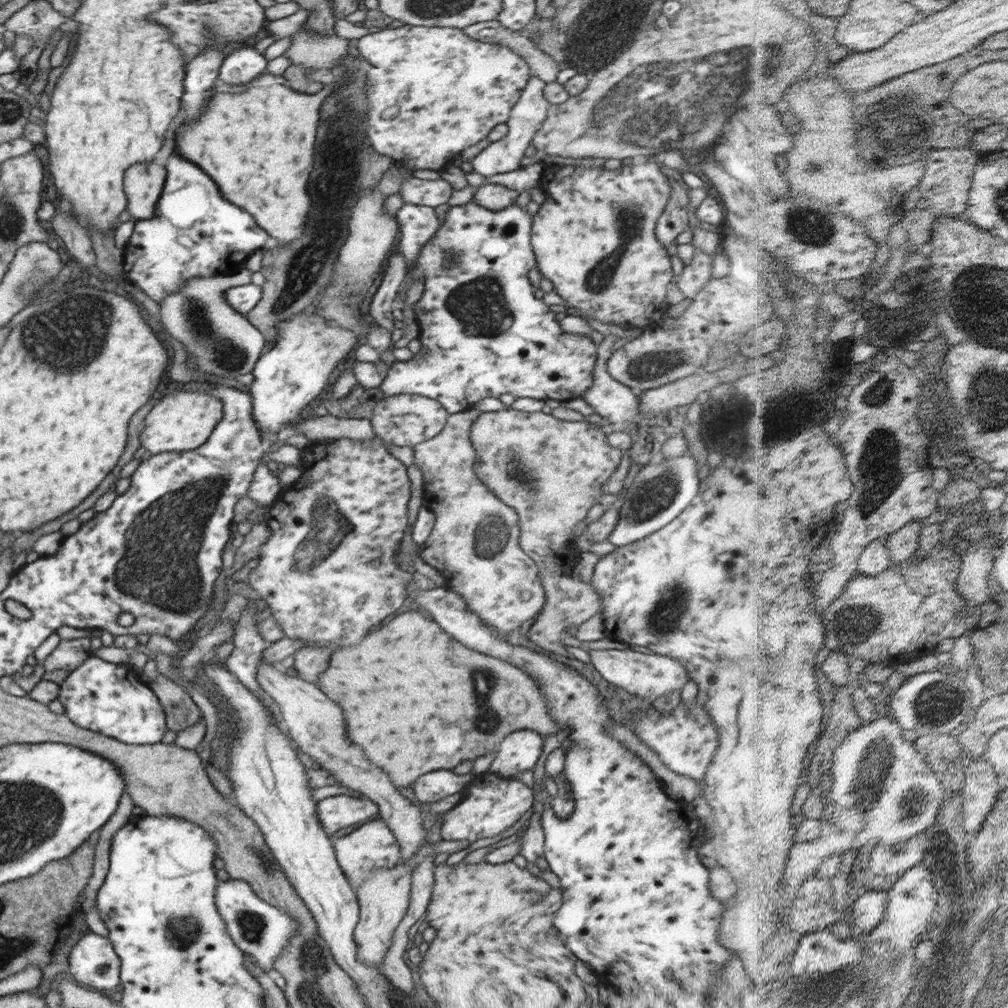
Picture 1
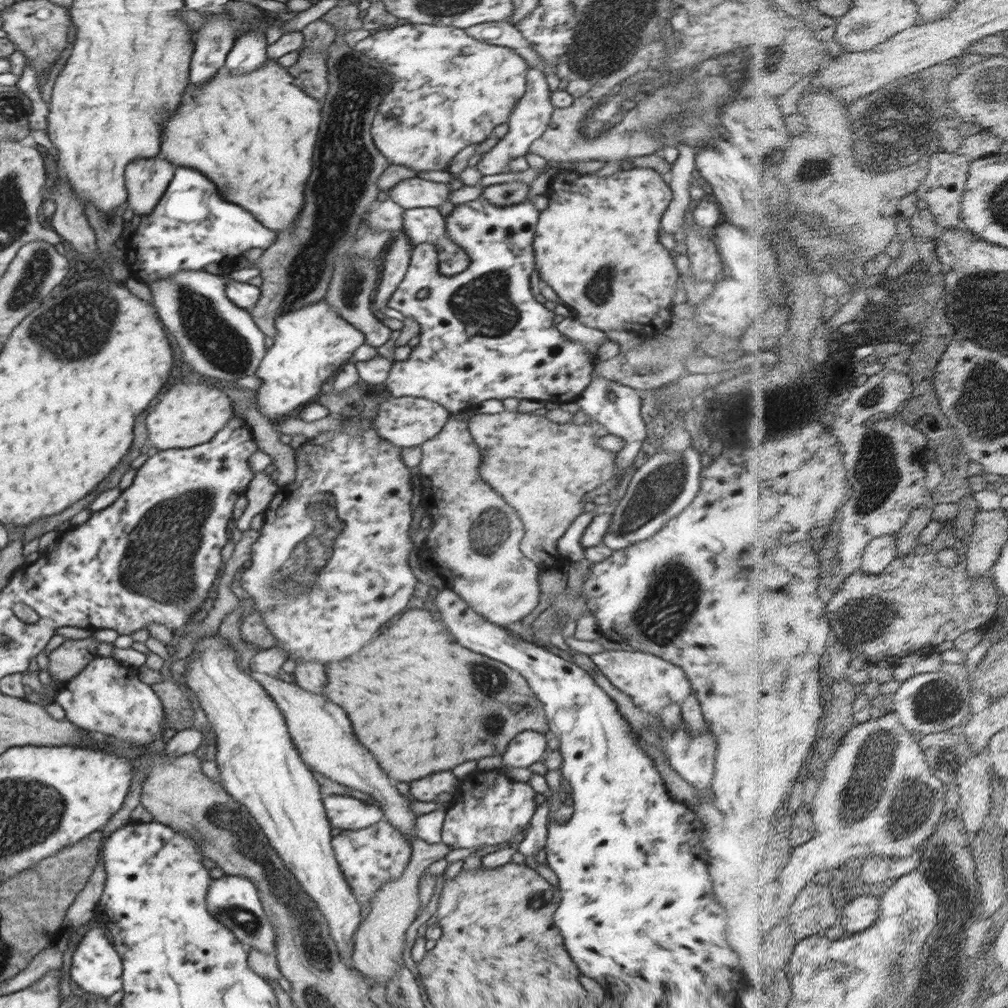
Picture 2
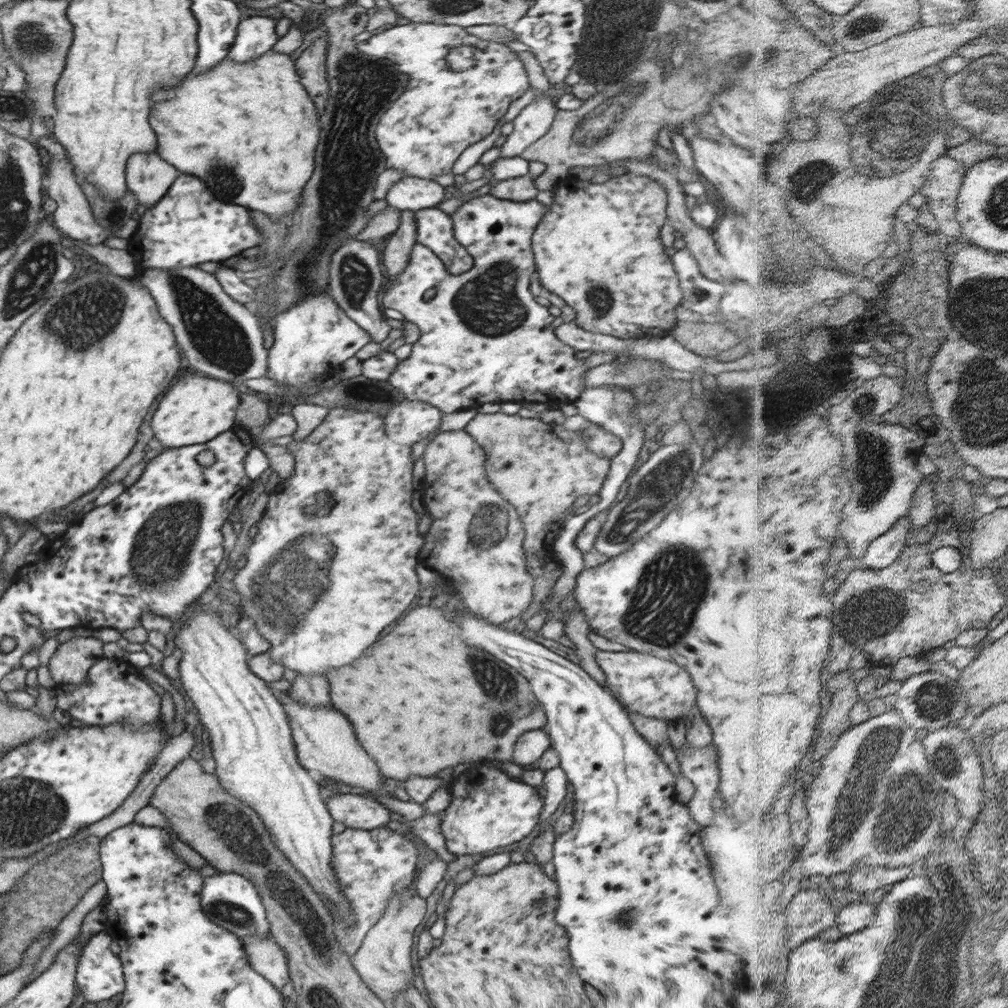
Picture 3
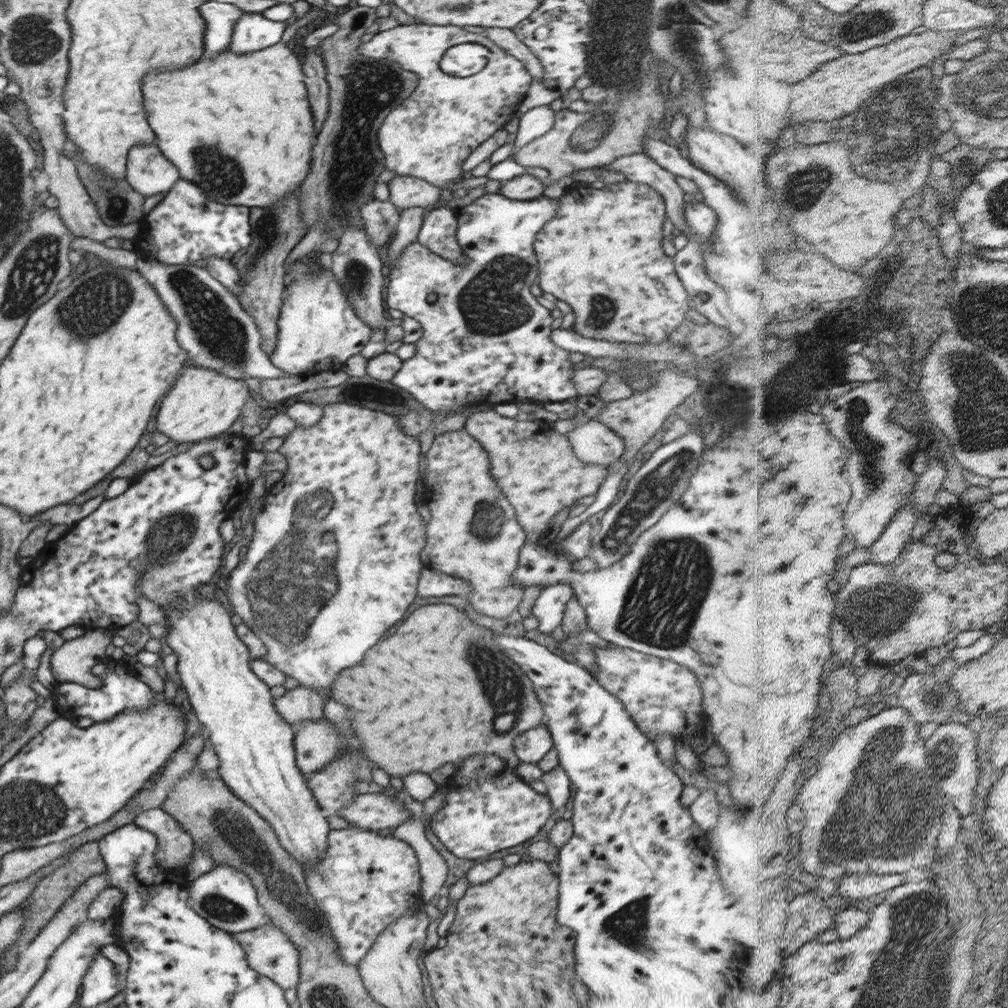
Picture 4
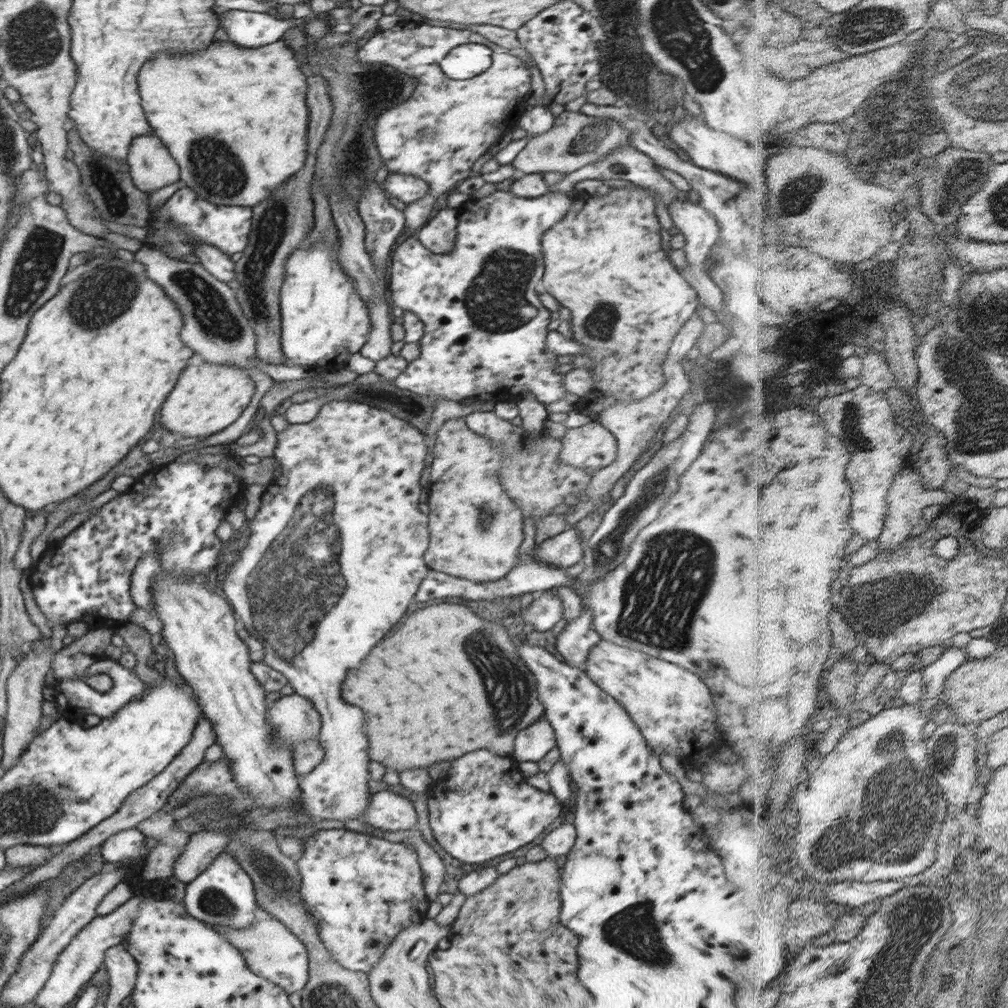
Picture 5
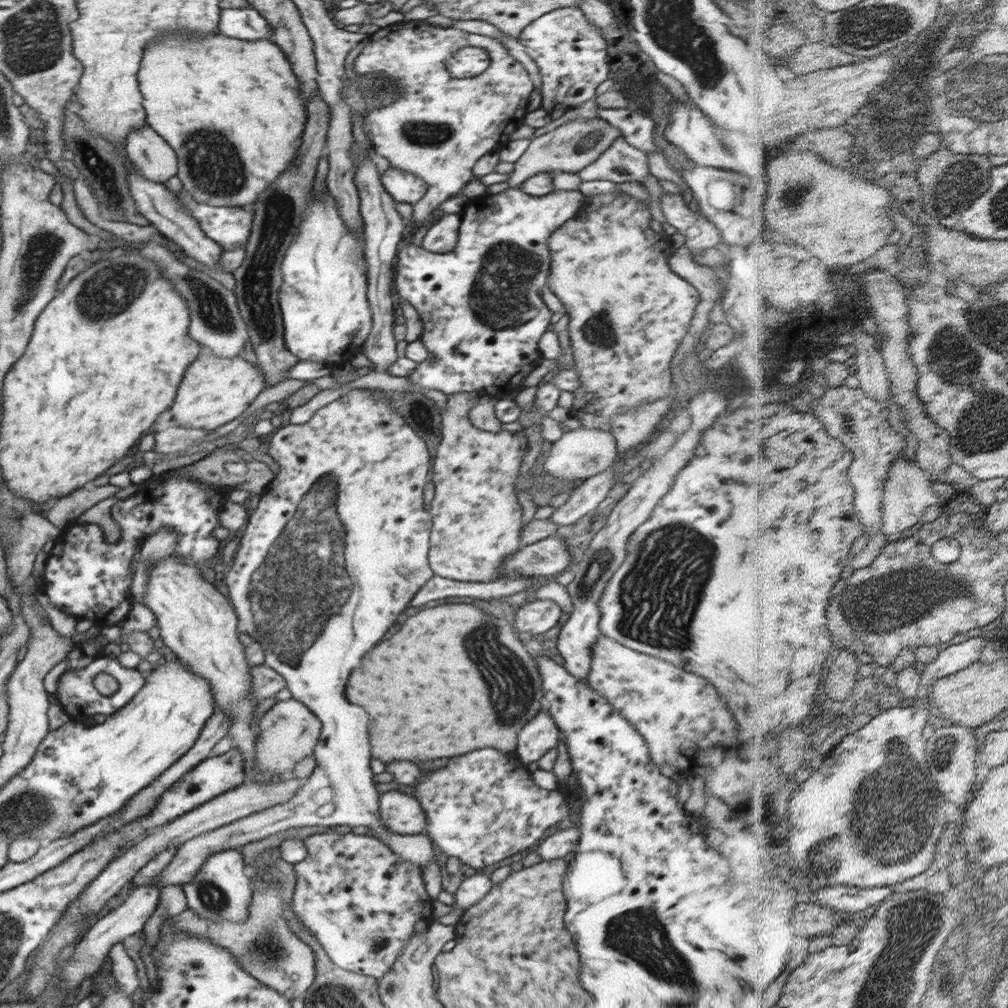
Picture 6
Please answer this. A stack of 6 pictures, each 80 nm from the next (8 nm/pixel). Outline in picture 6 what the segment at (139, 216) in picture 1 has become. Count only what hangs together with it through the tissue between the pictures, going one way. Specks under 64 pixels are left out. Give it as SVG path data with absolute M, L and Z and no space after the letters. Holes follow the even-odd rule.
M147 124L132 130L124 143L129 159L144 178L164 183L177 174L176 153Z

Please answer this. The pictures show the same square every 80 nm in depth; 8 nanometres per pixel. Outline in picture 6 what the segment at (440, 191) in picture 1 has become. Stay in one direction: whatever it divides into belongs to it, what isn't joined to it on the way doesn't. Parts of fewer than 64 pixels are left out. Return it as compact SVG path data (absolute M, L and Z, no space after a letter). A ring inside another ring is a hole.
M392 166L388 167L381 176L381 183L395 202L407 202L411 205L418 202L429 187L429 184L418 175Z

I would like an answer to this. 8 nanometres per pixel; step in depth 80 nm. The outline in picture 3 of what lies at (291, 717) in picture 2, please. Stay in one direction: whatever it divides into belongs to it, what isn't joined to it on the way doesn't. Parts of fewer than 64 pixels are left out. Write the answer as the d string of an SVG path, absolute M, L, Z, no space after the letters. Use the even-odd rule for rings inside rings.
M278 691L277 697L282 702L284 710L289 716L292 727L291 733L297 752L297 759L302 768L316 770L325 777L336 782L344 782L352 786L362 787L366 792L374 792L384 796L392 795L392 787L384 784L376 762L362 750L358 744L352 724L340 712L326 708L326 706L309 706L293 700L289 691Z

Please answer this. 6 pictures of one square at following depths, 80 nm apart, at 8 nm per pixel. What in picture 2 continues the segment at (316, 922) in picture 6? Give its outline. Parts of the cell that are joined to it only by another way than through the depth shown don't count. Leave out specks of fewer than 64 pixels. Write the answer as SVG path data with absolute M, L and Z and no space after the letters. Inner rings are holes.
M384 820L372 827L356 831L342 831L340 835L333 838L331 846L336 856L336 863L340 866L348 887L360 905L362 919L371 910L370 901L376 895L376 891L384 883L390 883L402 877L413 852L412 846L405 840L404 835Z

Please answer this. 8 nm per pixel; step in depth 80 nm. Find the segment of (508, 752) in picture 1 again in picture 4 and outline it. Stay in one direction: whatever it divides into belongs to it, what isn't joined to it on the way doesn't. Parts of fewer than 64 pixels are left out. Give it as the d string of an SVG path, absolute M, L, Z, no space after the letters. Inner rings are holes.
M546 722L519 734L513 740L513 747L520 762L540 762L553 747Z

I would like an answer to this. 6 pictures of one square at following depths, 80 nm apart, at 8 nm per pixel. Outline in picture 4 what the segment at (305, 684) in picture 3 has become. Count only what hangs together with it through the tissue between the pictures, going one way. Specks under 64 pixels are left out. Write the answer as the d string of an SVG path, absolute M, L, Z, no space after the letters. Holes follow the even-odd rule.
M301 684L295 689L290 689L286 694L275 700L277 713L291 724L296 733L303 720L319 720L323 716L324 701L327 694L323 690L306 688Z

